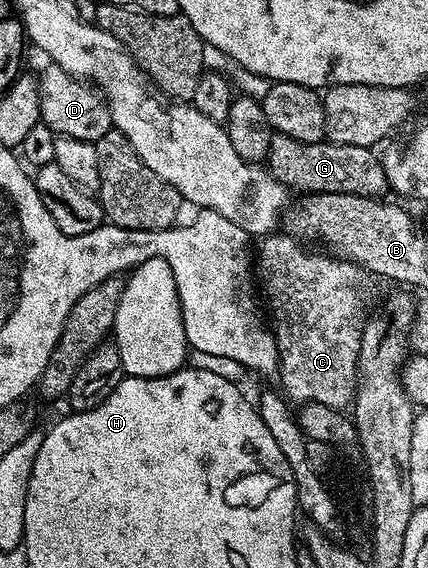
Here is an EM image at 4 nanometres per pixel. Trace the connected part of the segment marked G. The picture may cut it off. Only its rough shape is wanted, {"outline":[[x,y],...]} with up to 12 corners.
{"outline":[[274,133],[268,172],[305,195],[380,198],[389,189],[370,147]]}

